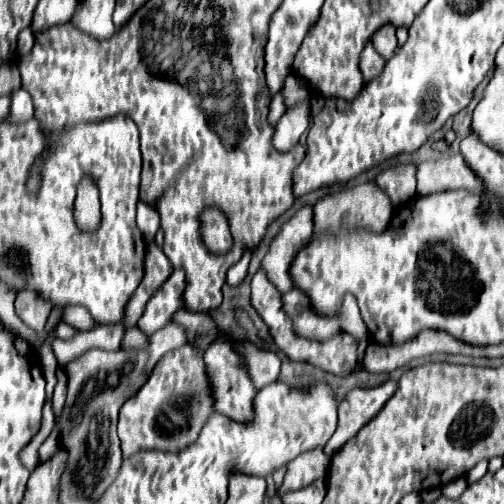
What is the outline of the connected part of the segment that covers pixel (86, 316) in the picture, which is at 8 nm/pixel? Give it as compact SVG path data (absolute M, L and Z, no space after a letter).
M66 306L64 314L62 314L62 320L68 322L70 326L74 326L76 330L82 330L82 332L94 330L94 326L96 326L90 312L86 308L82 308L82 306Z

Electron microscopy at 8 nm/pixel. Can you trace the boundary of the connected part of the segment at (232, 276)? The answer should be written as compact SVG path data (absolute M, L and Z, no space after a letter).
M246 252L246 254L242 256L242 260L240 260L240 262L236 262L236 264L228 270L228 274L226 274L226 284L228 284L228 286L232 286L232 288L240 286L240 282L242 282L242 280L244 280L244 276L246 276L248 262L250 262L250 254Z

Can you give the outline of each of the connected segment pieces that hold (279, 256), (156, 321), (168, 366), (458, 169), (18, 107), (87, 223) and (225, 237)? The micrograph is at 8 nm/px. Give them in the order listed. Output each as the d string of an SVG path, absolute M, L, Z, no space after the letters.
M312 206L300 208L292 220L288 220L280 234L274 238L268 254L262 260L262 268L266 268L270 282L284 294L294 288L290 278L292 262L298 252L306 246L312 236Z
M174 270L170 280L166 280L166 284L158 290L158 296L150 300L150 304L146 306L146 312L142 314L136 326L144 334L150 334L170 324L174 312L184 308L184 298L182 298L184 288L186 288L184 270Z
M190 344L168 352L152 370L148 382L120 408L118 438L122 456L128 458L140 450L180 452L192 446L214 414L212 386L206 376L202 352Z
M454 154L450 158L440 158L440 160L424 160L418 166L416 178L418 178L418 196L442 190L458 190L462 186L474 186L474 188L464 188L474 194L480 194L484 190L482 188L484 180L466 164L462 154Z
M20 88L12 94L10 114L14 116L14 120L30 120L34 116L34 104L32 104L32 98L26 90Z
M84 178L80 182L80 190L78 190L76 204L74 204L74 218L76 218L76 224L88 232L98 228L101 222L99 191L90 178Z
M208 208L204 212L204 216L202 216L202 236L204 236L204 244L208 246L210 252L224 254L232 246L228 222L222 216L222 212L218 212L216 208Z

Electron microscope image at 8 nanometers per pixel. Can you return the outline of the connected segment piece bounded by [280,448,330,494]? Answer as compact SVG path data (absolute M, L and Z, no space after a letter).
M314 448L297 456L292 462L287 464L286 476L284 476L284 484L280 488L280 494L290 492L290 490L300 490L302 486L312 484L318 478L326 476L328 470L328 456L324 454L324 450Z

